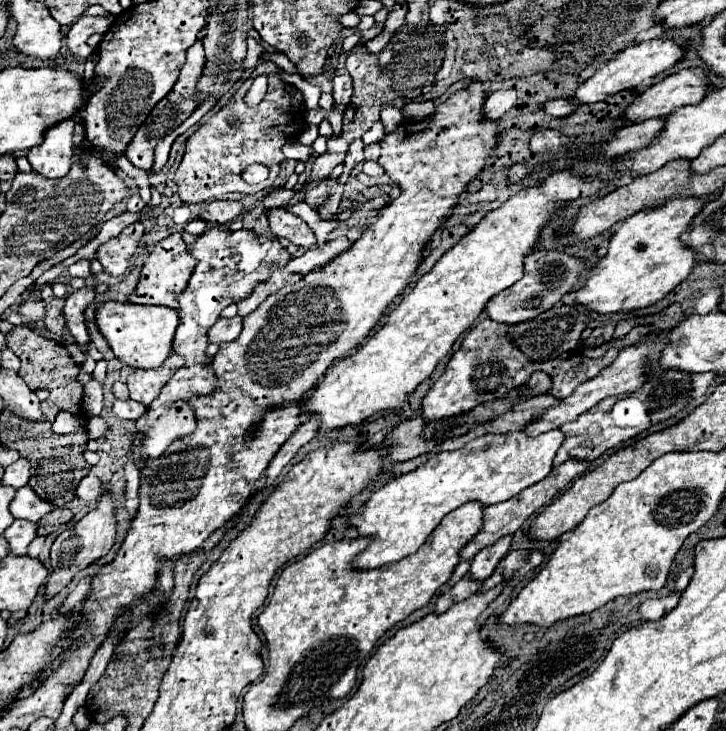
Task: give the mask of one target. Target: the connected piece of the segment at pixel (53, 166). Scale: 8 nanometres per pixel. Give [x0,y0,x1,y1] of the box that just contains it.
[28,119,74,179]

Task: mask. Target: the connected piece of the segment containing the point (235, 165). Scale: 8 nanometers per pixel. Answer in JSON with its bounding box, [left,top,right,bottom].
[174,75,302,203]

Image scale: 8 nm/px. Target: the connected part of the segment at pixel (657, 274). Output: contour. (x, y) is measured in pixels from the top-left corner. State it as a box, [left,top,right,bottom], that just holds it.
[576,197,710,315]

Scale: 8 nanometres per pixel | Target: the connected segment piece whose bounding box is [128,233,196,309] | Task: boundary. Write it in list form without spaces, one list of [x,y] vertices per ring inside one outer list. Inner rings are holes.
[[[172,233],[164,241],[160,241],[154,251],[148,255],[142,267],[142,275],[138,281],[136,291],[128,297],[130,303],[140,303],[140,305],[164,305],[164,307],[174,307],[176,309],[176,299],[174,295],[186,289],[186,283],[196,267],[196,259],[188,253],[188,245],[182,239],[182,233]]]

